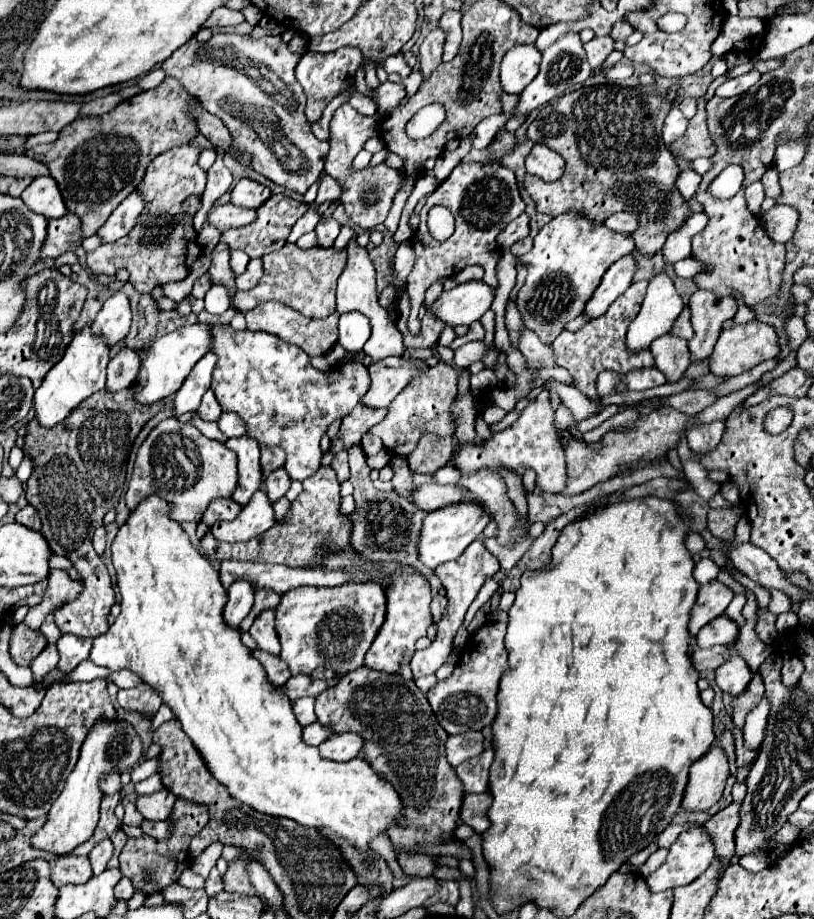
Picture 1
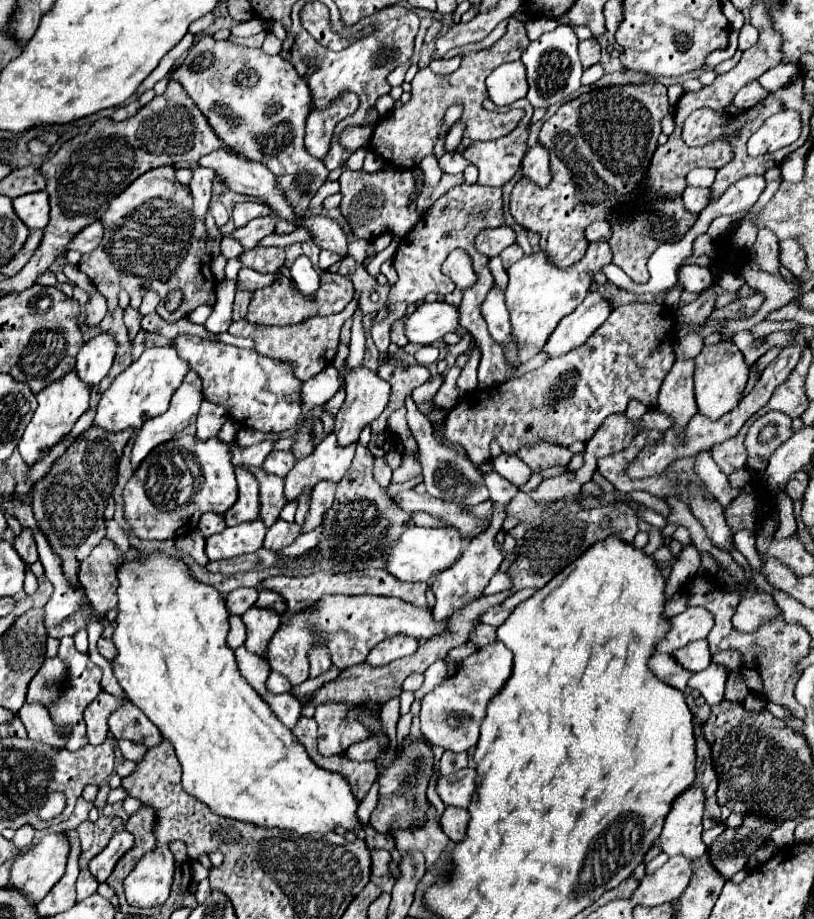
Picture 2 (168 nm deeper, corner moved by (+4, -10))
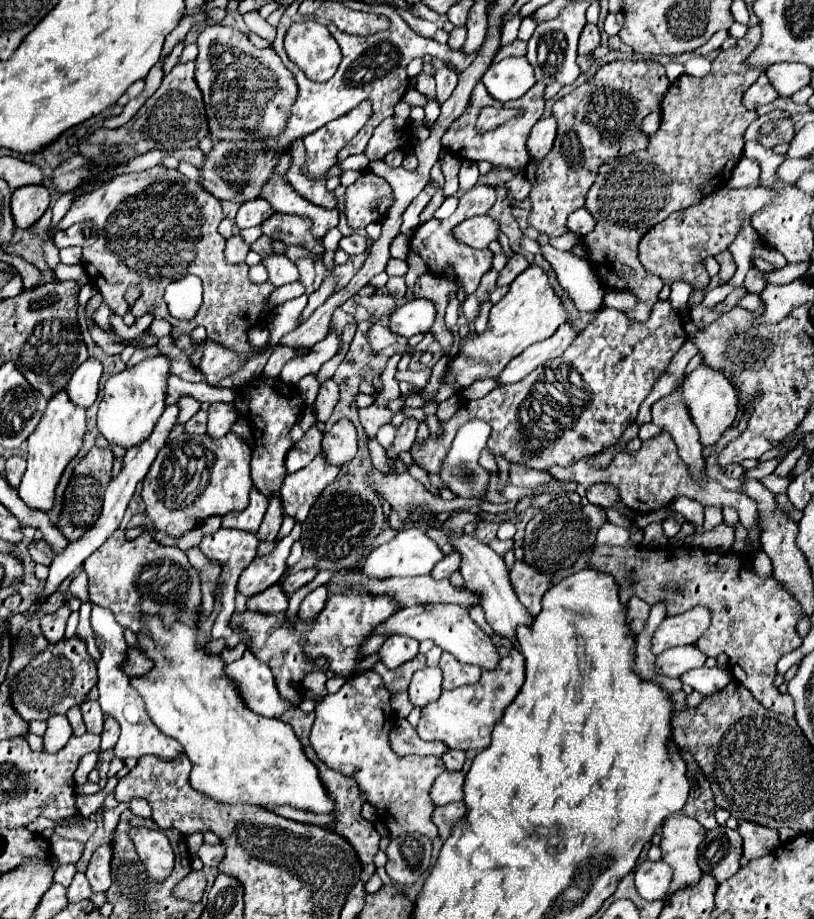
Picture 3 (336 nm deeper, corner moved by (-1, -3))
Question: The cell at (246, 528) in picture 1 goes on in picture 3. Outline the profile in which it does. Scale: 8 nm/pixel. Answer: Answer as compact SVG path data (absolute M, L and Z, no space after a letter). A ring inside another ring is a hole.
M220 528L216 534L210 534L210 536L204 536L202 542L200 542L200 550L204 552L204 556L208 560L214 560L220 564L222 568L222 574L216 582L216 588L214 588L214 598L220 600L222 604L222 610L218 612L216 616L216 622L212 626L212 638L218 640L218 638L224 638L226 640L226 648L236 648L238 642L230 642L230 640L238 640L232 630L228 628L228 620L234 612L234 594L236 594L236 582L238 582L238 576L240 572L256 558L256 546L258 546L258 538L256 534L250 534L250 532L242 532L242 530L226 530L226 528Z

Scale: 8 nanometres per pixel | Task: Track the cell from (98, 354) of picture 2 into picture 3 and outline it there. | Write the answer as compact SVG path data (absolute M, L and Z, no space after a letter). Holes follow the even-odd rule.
M86 360L76 372L74 376L70 378L68 386L66 386L66 392L70 394L70 402L76 404L76 406L82 406L82 408L90 408L98 396L98 380L102 376L102 364L98 360Z

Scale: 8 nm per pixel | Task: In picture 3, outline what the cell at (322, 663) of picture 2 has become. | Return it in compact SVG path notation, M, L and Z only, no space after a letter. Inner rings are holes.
M324 586L316 588L314 592L310 592L310 594L302 600L302 604L300 604L300 610L298 610L300 620L318 616L318 612L320 612L320 610L324 608L324 604L326 604L326 598L328 598L328 590L326 590Z

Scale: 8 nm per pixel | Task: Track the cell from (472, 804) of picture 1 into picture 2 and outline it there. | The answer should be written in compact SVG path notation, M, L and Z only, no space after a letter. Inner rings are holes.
M445 807L443 813L443 831L453 839L455 843L463 841L467 837L467 823L469 823L469 811L459 807Z

